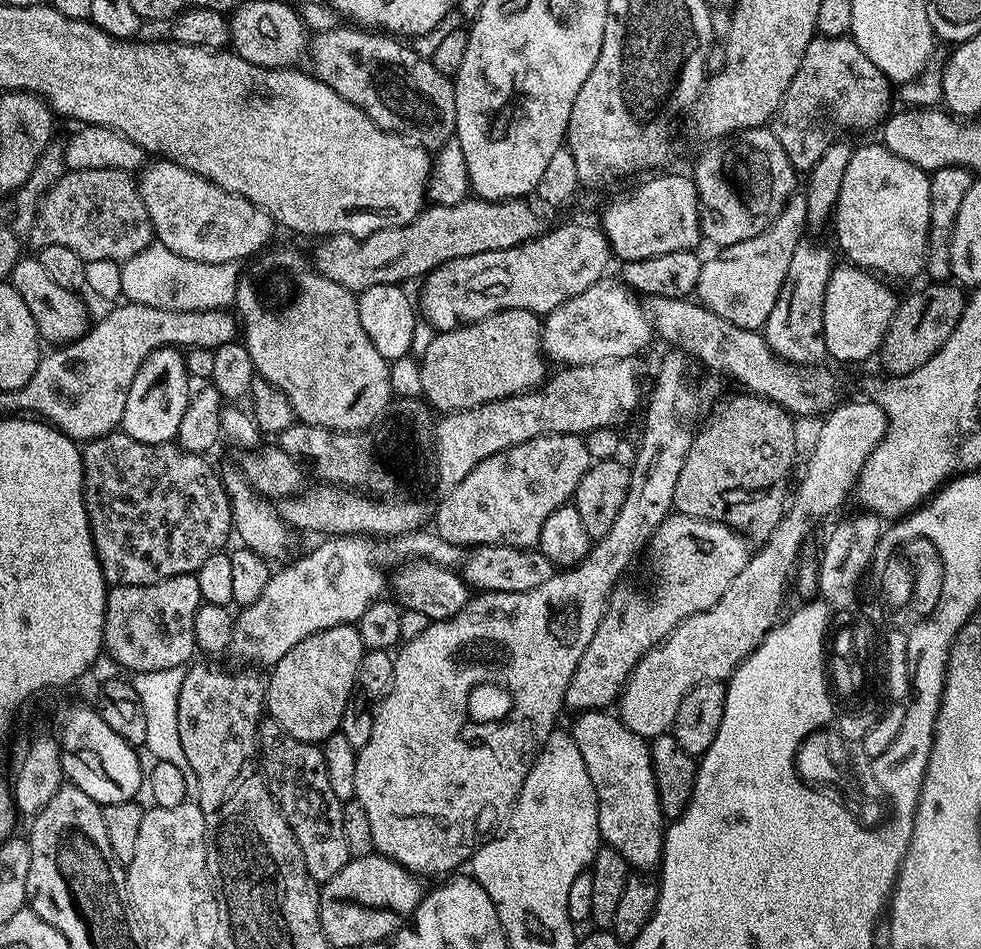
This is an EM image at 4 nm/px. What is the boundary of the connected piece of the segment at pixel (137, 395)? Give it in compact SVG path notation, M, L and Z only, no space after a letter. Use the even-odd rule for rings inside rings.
M175 346L154 350L138 366L134 382L130 382L130 394L126 394L126 410L120 423L122 431L130 438L147 444L170 444L178 434L178 425L190 399L188 382L190 375L185 364L185 353Z

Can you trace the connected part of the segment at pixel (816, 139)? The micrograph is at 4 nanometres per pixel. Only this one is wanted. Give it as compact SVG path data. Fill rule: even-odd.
M817 35L802 54L798 74L786 86L786 94L770 121L772 133L782 142L782 150L786 150L792 165L797 170L809 170L835 140L847 133L847 128L864 128L889 111L891 87L888 77L862 54L855 40L847 35Z

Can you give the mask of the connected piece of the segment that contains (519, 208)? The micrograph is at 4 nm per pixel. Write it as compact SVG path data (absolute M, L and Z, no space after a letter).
M469 198L458 204L438 204L425 207L408 224L397 228L383 228L368 236L347 236L341 232L337 236L327 237L320 248L320 257L315 257L314 267L338 286L346 286L353 294L365 292L370 286L383 284L403 285L404 280L419 281L444 263L454 259L466 258L483 251L506 250L517 247L533 239L537 235L536 216L524 205L523 199L514 200L482 200Z

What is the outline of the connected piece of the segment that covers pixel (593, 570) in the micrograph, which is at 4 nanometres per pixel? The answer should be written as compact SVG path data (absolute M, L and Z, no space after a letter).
M634 488L634 492L628 493L632 495L630 500L626 500L630 504L618 510L618 518L614 518L614 526L610 526L608 533L593 543L587 556L579 564L567 570L557 571L550 578L550 582L542 582L542 586L534 586L534 590L479 593L475 598L469 599L468 605L458 614L445 620L431 621L424 633L407 641L395 653L392 686L379 701L380 709L375 709L374 730L370 730L370 742L366 742L366 746L359 748L354 766L354 790L356 791L354 798L360 803L362 810L366 810L366 815L370 818L370 831L374 834L374 849L379 855L400 861L403 868L421 877L436 876L439 872L452 874L457 871L455 868L459 864L467 865L471 861L482 838L487 837L493 831L491 828L496 823L499 825L512 811L516 795L520 793L526 782L526 774L530 774L532 764L536 761L542 745L547 742L550 734L557 727L556 719L560 716L560 708L565 707L564 699L566 690L570 686L570 678L574 678L574 670L578 670L578 662L582 662L582 654L586 654L586 646L590 646L590 638L594 638L594 630L598 630L598 622L602 622L613 588L621 583L620 575L631 566L632 559L643 548L645 551L646 545L658 530L658 526L673 511L674 494L670 494L670 490L650 492L644 488Z

